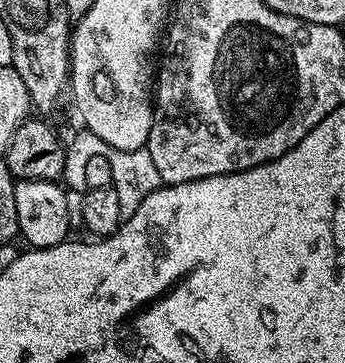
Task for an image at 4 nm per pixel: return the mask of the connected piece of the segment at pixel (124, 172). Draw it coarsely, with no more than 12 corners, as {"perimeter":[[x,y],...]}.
{"perimeter":[[80,129],[66,145],[63,184],[86,191],[85,164],[101,155],[125,219],[161,188],[145,149],[122,151]]}

